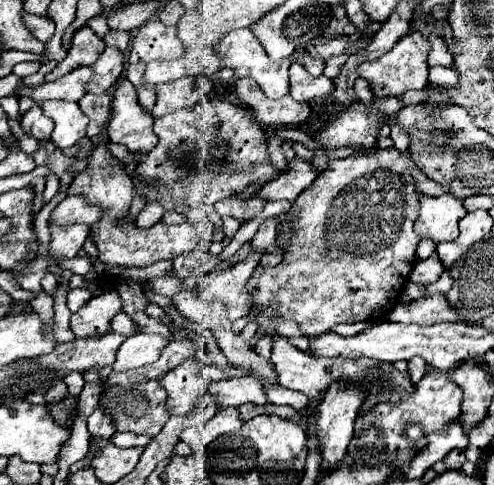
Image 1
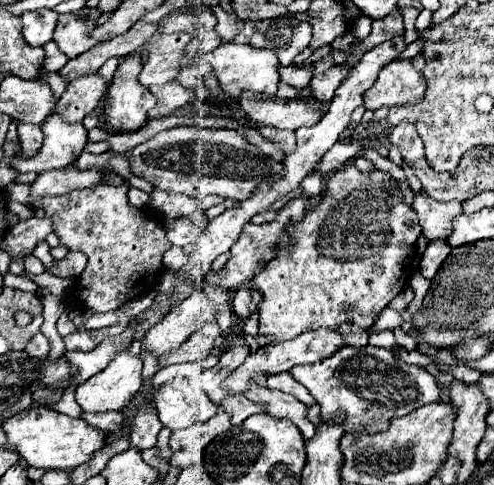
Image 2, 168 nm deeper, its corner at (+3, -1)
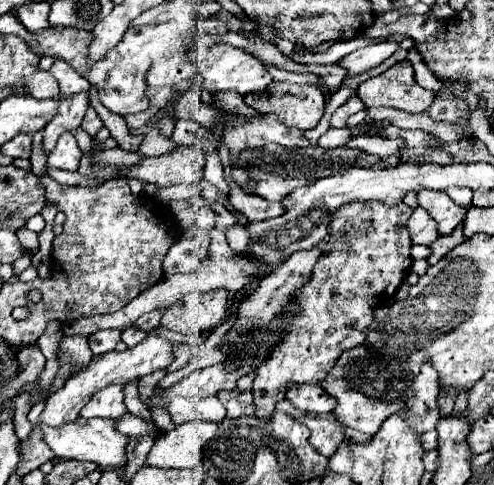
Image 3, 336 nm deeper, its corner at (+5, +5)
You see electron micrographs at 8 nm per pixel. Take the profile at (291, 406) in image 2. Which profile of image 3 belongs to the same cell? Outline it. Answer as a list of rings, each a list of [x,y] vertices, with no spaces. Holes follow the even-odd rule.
[[[289,399],[279,401],[277,409],[285,411],[285,413],[289,413],[289,415],[293,415],[293,417],[297,417],[299,423],[307,425],[309,431],[311,431],[311,437],[309,437],[311,445],[313,445],[321,455],[325,455],[325,457],[331,457],[331,455],[337,451],[339,443],[347,439],[347,435],[343,433],[343,425],[335,419],[333,413],[321,413],[321,415],[303,413],[303,411],[299,411]]]

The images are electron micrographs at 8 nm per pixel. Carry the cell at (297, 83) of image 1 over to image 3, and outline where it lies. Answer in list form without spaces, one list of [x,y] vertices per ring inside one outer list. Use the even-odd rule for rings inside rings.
[[[385,41],[385,43],[373,43],[369,47],[357,49],[349,55],[345,55],[337,65],[347,71],[347,77],[355,77],[359,73],[365,73],[377,65],[381,65],[387,57],[391,57],[397,51],[397,43]]]

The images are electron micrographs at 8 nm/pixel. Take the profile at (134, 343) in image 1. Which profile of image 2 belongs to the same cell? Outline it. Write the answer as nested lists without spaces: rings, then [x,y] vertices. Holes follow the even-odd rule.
[[[127,349],[121,351],[121,355],[117,355],[117,359],[113,359],[105,371],[101,371],[101,375],[95,375],[93,379],[77,387],[77,395],[75,395],[77,403],[87,413],[107,413],[107,411],[125,409],[135,397],[135,393],[143,387],[141,369],[143,369],[143,361],[139,359],[139,355],[131,355]]]

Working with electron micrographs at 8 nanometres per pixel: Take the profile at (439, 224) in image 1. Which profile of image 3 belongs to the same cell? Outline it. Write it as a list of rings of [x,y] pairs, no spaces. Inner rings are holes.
[[[425,189],[417,195],[417,203],[435,219],[439,235],[451,233],[463,221],[465,215],[465,207],[457,205],[445,191],[435,193]]]

